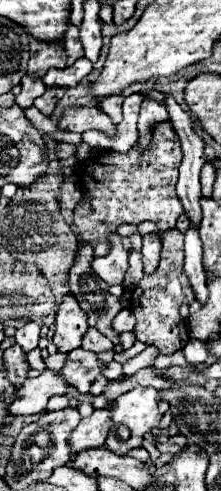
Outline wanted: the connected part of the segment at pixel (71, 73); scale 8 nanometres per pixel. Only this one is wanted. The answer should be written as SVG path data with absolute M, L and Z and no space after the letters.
M79 58L73 66L69 68L63 68L63 70L57 70L57 68L51 68L51 72L47 72L43 76L43 84L47 88L55 88L55 86L61 86L61 88L71 88L71 86L77 86L89 72L93 70L93 64L87 62L85 58Z

